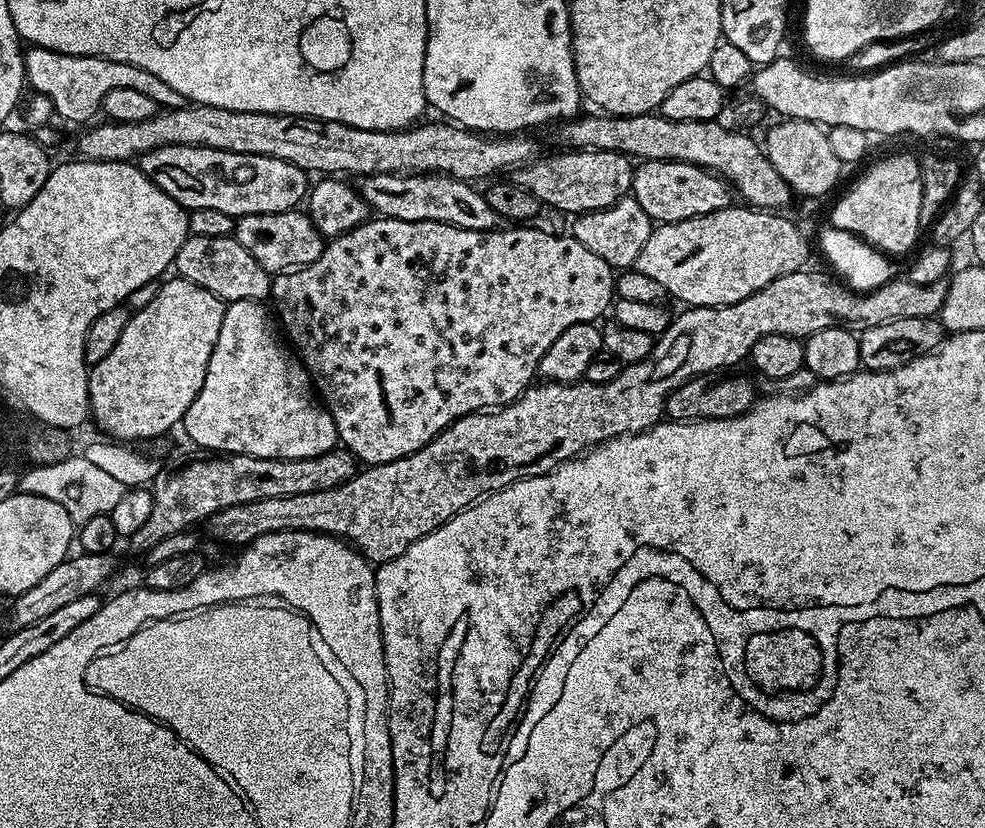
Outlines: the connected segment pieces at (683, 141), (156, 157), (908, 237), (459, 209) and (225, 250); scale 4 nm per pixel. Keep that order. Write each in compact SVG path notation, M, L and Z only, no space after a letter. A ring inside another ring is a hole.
M592 114L565 120L559 125L560 140L568 150L599 150L623 152L629 158L641 160L677 160L715 172L727 180L745 205L761 210L784 210L794 200L792 187L774 170L768 153L751 140L751 135L731 127L723 128L716 120L674 122L659 114L646 116L610 116Z
M171 144L145 152L139 157L138 166L146 178L153 180L185 210L222 210L222 214L230 214L233 218L290 211L310 191L310 176L303 168L282 162L282 158L258 154L234 154L226 150Z
M888 156L880 160L836 205L832 208L831 227L838 230L846 230L854 234L861 241L873 244L892 256L900 256L903 252L911 253L917 247L916 239L922 233L919 224L919 215L923 208L922 174L920 173L920 161L916 156Z
M387 172L377 176L365 176L359 181L360 193L373 213L389 220L406 222L442 222L458 226L462 230L491 232L501 223L498 214L494 214L490 202L486 202L484 192L475 192L473 185L466 180L453 176L442 176L438 172L423 174L401 174Z
M188 235L186 242L182 242L182 250L178 250L176 255L176 263L174 265L174 272L179 279L189 280L194 282L194 286L202 286L202 290L210 290L210 294L214 294L219 300L231 302L233 300L258 300L261 302L267 301L272 295L272 281L273 277L268 273L262 265L259 265L255 260L253 254L250 254L246 247L242 246L241 242L236 240L235 235L223 236L222 238L202 238L201 236Z

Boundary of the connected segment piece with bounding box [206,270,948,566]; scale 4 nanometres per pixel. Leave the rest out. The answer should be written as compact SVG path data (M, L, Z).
M801 270L799 272L786 274L782 278L770 282L770 286L766 286L762 290L750 294L750 298L742 298L742 302L734 302L733 304L727 304L721 308L685 307L683 310L680 310L684 312L678 313L677 316L675 313L675 315L669 319L668 329L655 337L650 354L646 358L642 358L642 362L623 365L618 374L618 378L614 378L610 382L602 382L601 384L590 384L587 382L577 382L575 384L554 384L551 382L533 383L531 386L525 388L519 398L512 401L511 404L505 404L503 408L497 408L495 410L471 412L469 416L464 416L460 420L455 420L450 427L444 429L443 432L439 432L430 443L426 446L422 446L414 454L403 456L394 462L369 464L363 470L357 471L356 475L352 476L351 479L346 481L346 483L339 484L337 488L318 490L314 494L290 494L290 498L262 498L258 502L246 502L245 504L239 504L238 506L230 506L229 508L218 510L217 512L212 513L206 521L208 536L212 540L217 540L220 544L240 544L239 546L247 546L253 544L258 538L262 538L266 534L274 534L275 532L323 532L326 536L334 536L351 544L365 560L371 562L373 565L379 566L386 562L390 562L394 558L398 558L402 554L406 554L406 550L410 550L410 546L414 546L414 542L418 542L426 534L430 534L434 531L434 529L441 528L450 518L454 518L459 512L463 512L464 509L472 507L476 501L484 499L484 497L489 496L491 492L496 492L499 488L505 488L514 482L525 480L531 476L541 476L547 472L554 472L560 464L565 464L566 461L572 460L576 456L587 452L590 448L595 448L598 444L604 444L608 440L613 440L619 436L635 436L637 432L645 432L646 429L652 428L656 424L661 423L661 421L665 419L664 407L668 401L668 396L673 390L675 390L675 388L682 386L690 378L701 376L707 372L735 369L737 367L735 364L740 364L743 360L747 361L749 357L751 357L752 347L762 338L766 338L767 336L794 336L797 338L807 338L813 336L818 330L826 330L827 328L851 328L853 330L863 330L870 326L882 326L886 322L894 322L898 318L926 318L927 316L939 317L942 306L946 302L946 294L948 293L947 279L942 279L938 282L919 284L918 282L914 282L907 278L901 278L901 280L889 278L889 280L882 286L873 288L870 292L861 292L845 284L843 280L837 278L835 275L832 275L832 277L827 276L824 272L808 271L809 270Z

